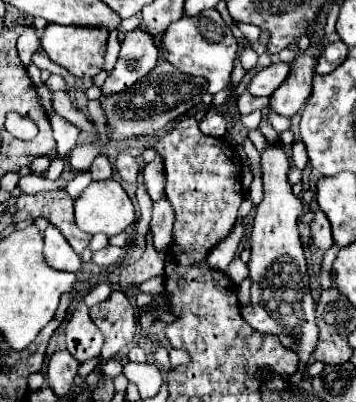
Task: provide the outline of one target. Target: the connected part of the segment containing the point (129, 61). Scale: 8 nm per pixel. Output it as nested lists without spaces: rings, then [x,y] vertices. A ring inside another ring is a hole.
[[[137,26],[135,30],[127,32],[125,40],[121,42],[117,64],[101,86],[103,96],[123,92],[133,86],[139,78],[151,72],[151,68],[155,68],[157,56],[159,50],[155,44],[155,36],[149,30]]]

